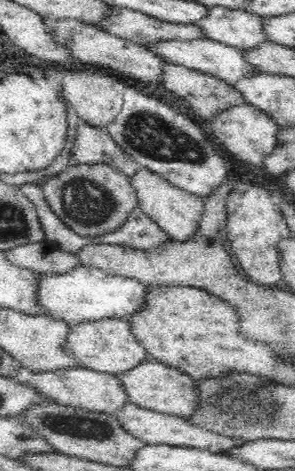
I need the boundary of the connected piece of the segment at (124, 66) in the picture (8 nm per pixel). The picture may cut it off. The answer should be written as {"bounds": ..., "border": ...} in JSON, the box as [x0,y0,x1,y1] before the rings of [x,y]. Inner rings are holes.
{"bounds":[44,18,166,84],"border":[[[74,18],[58,19],[52,23],[44,20],[44,23],[54,42],[58,44],[58,47],[66,49],[70,59],[74,58],[74,60],[80,60],[86,64],[99,64],[102,68],[111,68],[122,74],[128,74],[146,84],[160,81],[161,65],[166,63],[166,60],[148,51],[144,45],[111,35],[99,29],[96,24],[90,25]]]}

